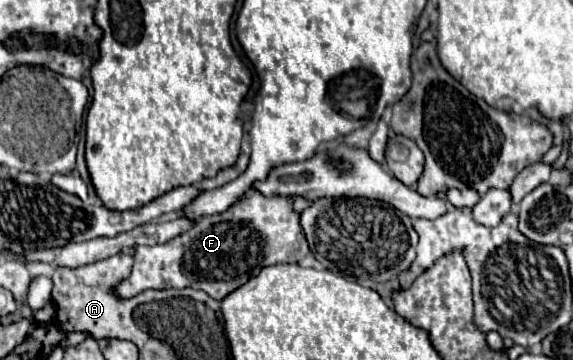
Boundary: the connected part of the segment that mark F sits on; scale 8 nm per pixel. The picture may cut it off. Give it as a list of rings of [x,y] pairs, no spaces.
[[[249,191],[227,211],[201,217],[189,231],[163,245],[139,245],[133,255],[133,273],[115,287],[115,293],[127,299],[145,289],[193,287],[221,301],[255,277],[257,269],[277,263],[297,263],[305,253],[309,249],[299,229],[299,213],[291,209],[291,197],[263,197]]]

